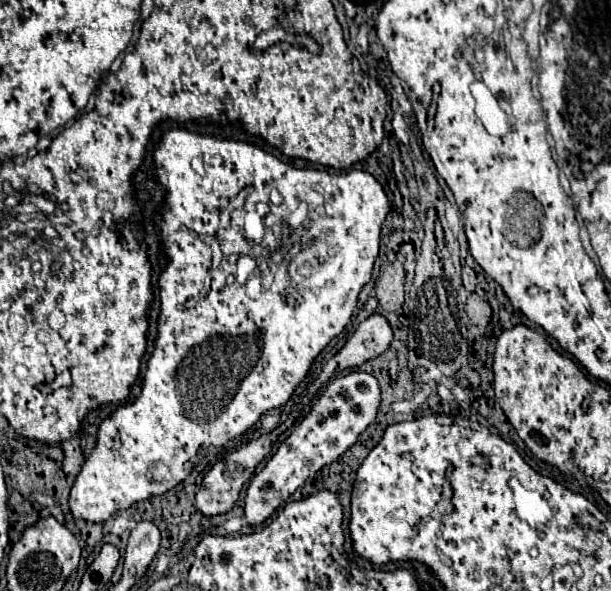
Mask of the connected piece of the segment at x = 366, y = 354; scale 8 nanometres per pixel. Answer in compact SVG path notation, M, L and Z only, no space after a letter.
M373 313L355 329L355 333L343 345L343 349L323 365L321 373L335 375L345 369L359 367L365 361L385 353L391 345L391 339L393 331L389 321L381 313Z

